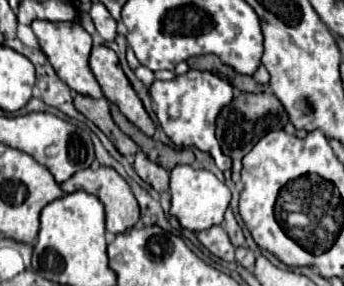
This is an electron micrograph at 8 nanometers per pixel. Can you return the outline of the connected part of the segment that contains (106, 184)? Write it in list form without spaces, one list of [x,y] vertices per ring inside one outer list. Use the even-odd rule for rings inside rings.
[[[86,168],[86,170],[80,170],[76,172],[68,182],[62,184],[62,190],[64,194],[70,194],[70,192],[76,192],[76,190],[84,190],[88,194],[94,194],[98,196],[98,200],[104,204],[106,208],[106,230],[112,232],[112,234],[120,234],[132,226],[136,226],[136,222],[140,220],[140,208],[138,208],[138,202],[130,190],[130,186],[126,184],[126,180],[114,170],[114,168]]]

